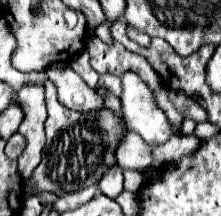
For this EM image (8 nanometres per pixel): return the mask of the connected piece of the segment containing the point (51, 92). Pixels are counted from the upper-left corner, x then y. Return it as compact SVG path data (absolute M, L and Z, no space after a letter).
M51 80L45 82L45 102L47 102L47 122L45 122L45 134L47 134L47 144L43 148L43 158L39 166L33 170L33 176L25 180L23 192L29 196L29 192L73 192L73 190L83 190L87 186L97 184L107 170L117 168L117 158L115 150L127 130L127 124L121 116L117 116L109 108L99 108L97 112L77 112L65 108L57 100L57 90Z

